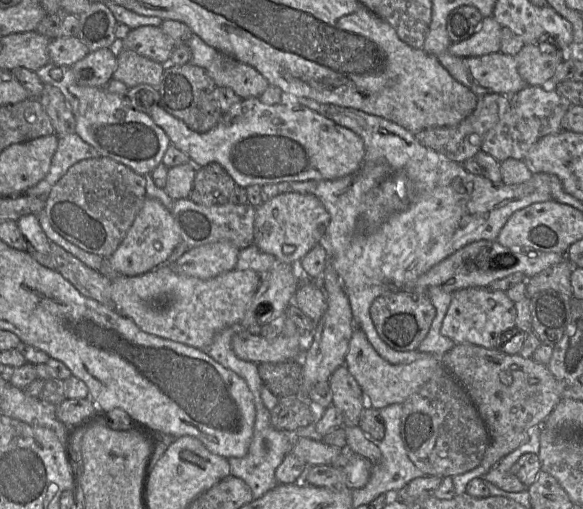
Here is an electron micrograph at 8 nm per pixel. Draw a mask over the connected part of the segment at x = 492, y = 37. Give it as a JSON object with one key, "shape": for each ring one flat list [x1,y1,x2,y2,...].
{"shape":[[493,16,485,17,480,28,468,39,451,43,448,51,457,57,479,57,500,51,502,26]]}

